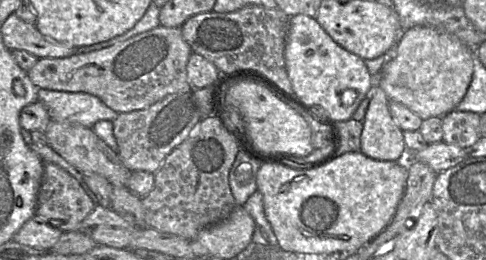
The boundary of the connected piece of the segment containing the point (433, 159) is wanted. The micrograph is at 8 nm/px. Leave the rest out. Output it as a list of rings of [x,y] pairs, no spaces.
[[[444,142],[428,144],[426,148],[411,153],[411,160],[425,163],[436,173],[454,167],[468,157],[464,148]]]

